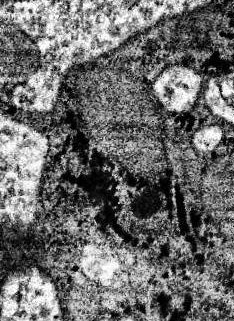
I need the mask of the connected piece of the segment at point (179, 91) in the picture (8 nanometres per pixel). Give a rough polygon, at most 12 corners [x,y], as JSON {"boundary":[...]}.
{"boundary":[[169,65],[153,83],[159,105],[189,113],[203,89],[199,71]]}

